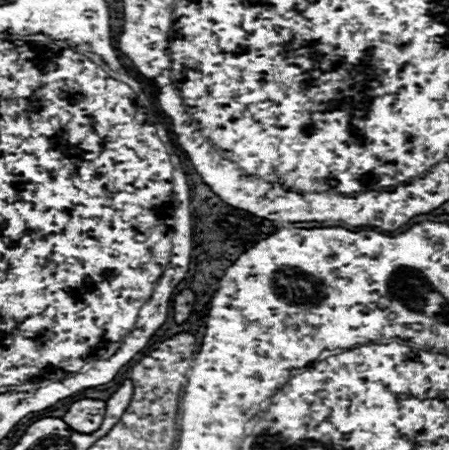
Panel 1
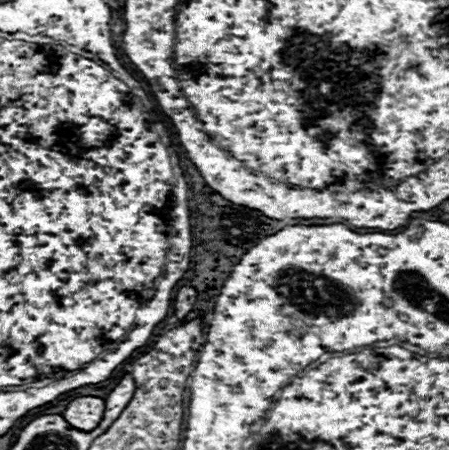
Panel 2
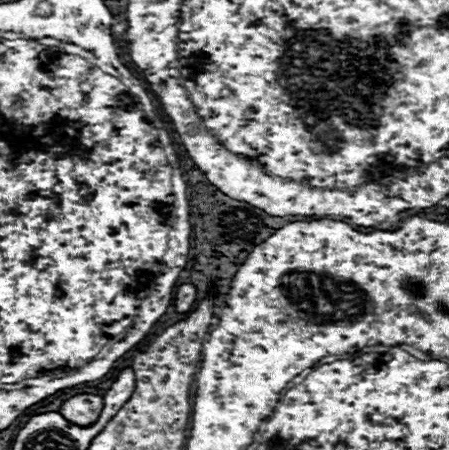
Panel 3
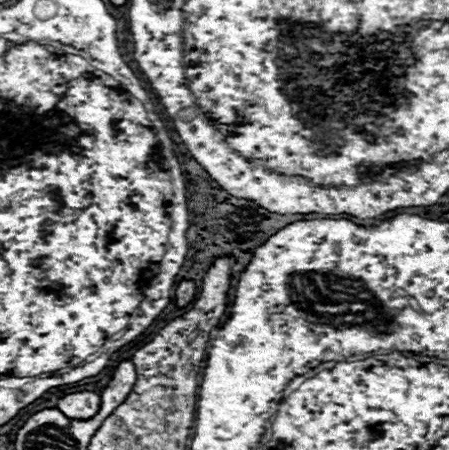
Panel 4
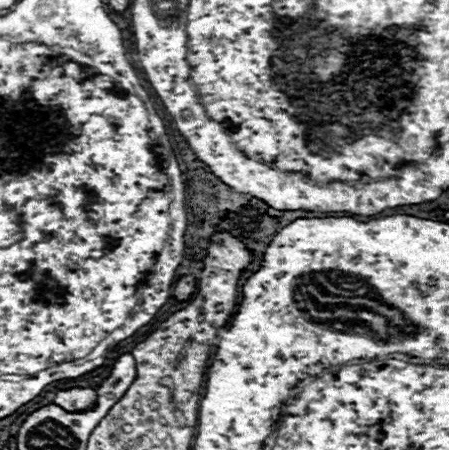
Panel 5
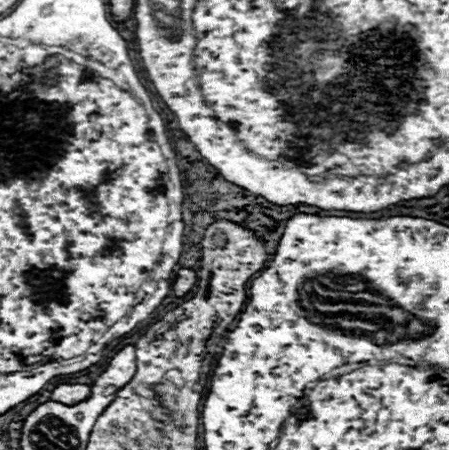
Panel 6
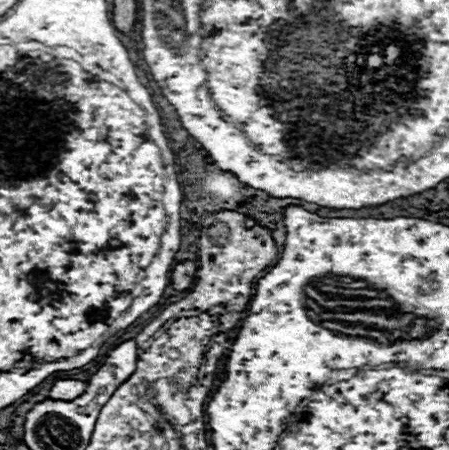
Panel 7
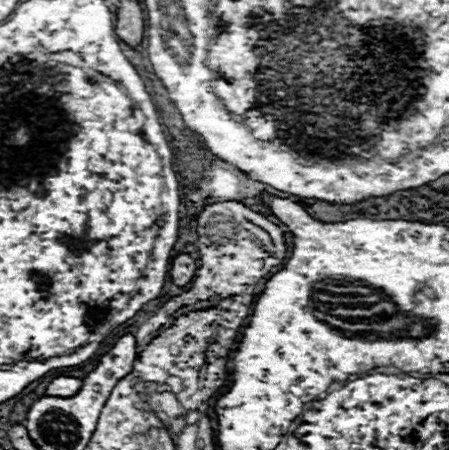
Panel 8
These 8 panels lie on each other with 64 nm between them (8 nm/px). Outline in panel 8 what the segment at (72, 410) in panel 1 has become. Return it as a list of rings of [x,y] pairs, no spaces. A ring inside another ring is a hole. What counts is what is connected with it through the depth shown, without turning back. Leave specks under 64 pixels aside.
[[[58,376],[54,378],[48,388],[46,388],[46,394],[48,396],[74,396],[82,386],[82,380],[80,378],[72,378],[72,376]]]

